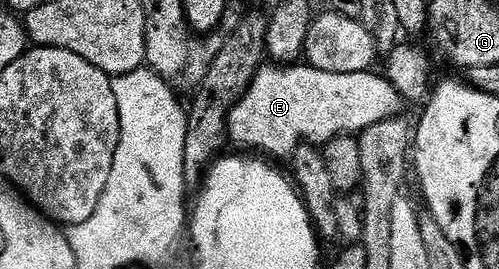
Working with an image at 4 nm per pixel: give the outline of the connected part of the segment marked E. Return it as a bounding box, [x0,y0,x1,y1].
[228,65,402,156]

